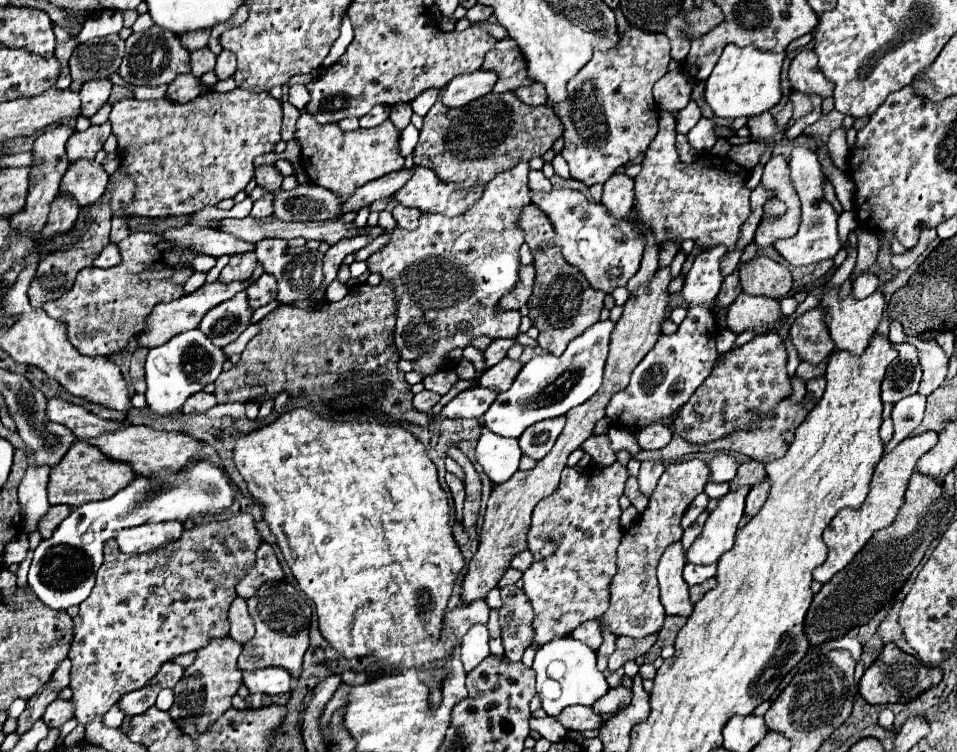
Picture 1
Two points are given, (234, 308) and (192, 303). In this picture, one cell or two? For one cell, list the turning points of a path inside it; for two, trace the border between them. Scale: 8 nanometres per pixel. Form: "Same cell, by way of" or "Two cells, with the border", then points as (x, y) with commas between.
Two cells, with the border (199, 327), (202, 318), (214, 306), (233, 298), (238, 292), (245, 291)

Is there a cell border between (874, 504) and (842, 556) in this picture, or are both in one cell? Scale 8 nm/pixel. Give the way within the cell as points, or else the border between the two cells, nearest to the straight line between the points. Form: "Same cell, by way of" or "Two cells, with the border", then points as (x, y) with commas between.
Same cell, by way of (839, 548)

